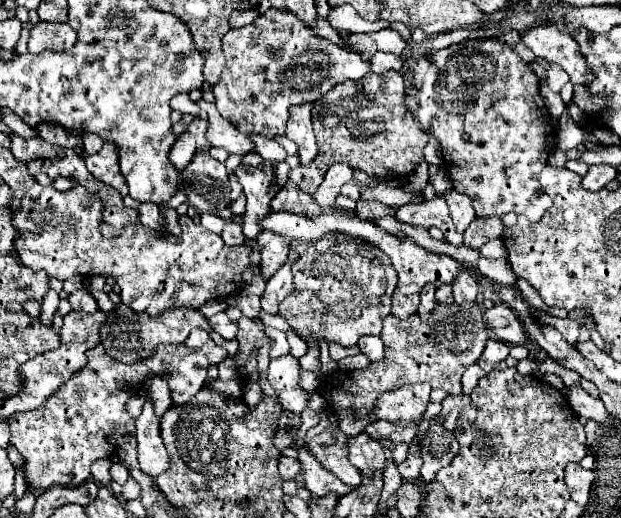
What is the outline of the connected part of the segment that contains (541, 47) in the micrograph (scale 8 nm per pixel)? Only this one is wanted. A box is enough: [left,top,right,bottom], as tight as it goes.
[522,26,594,84]

